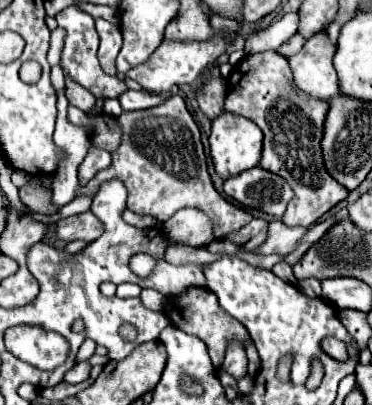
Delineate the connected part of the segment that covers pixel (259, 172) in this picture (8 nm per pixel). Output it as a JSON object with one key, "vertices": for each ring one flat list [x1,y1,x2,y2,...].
{"vertices":[[260,166,250,168,224,182,224,192,246,208,262,210,274,218,282,218,286,204,294,196,288,182]]}

